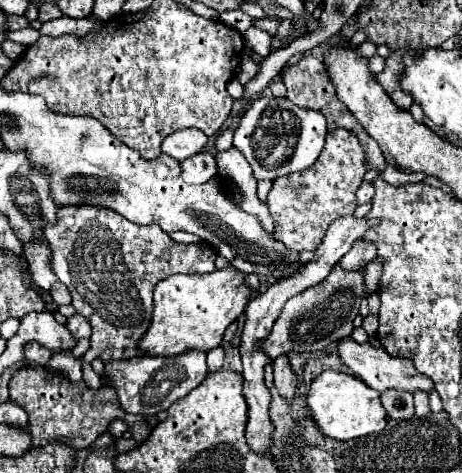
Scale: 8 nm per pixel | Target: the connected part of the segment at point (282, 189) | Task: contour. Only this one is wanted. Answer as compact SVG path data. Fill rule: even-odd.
M346 129L328 131L326 145L310 169L272 181L266 203L274 219L274 237L288 249L314 251L326 235L328 225L338 217L352 215L358 207L356 189L366 171L366 153L362 151L358 137Z

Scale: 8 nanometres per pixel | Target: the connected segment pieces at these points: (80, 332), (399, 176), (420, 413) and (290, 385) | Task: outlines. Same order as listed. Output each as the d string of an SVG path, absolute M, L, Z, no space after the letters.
M72 315L72 317L68 317L68 323L66 323L66 327L72 331L72 335L76 337L76 339L80 339L80 337L90 337L90 323L88 323L88 319L84 319L82 315Z
M388 164L385 170L381 173L382 178L394 186L402 186L409 183L419 183L427 177L424 173L405 173Z
M418 391L418 393L414 395L414 407L416 417L426 417L426 415L432 413L426 393L420 393L420 391Z
M280 355L274 359L272 363L274 367L274 383L276 383L276 389L284 395L284 399L288 403L292 403L292 397L294 397L294 391L296 391L296 375L288 363L288 355Z

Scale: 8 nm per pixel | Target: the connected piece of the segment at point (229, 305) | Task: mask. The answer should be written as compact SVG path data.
M234 267L216 269L206 275L172 275L158 281L154 289L152 325L140 341L146 355L172 357L190 349L210 351L222 343L222 335L246 309L252 289L246 285L246 275Z

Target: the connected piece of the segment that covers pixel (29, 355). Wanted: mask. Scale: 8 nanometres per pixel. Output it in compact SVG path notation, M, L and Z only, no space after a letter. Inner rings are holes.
M30 341L30 343L26 343L26 347L24 347L24 355L26 355L26 361L30 361L30 363L48 365L48 361L50 361L50 357L52 357L54 353L52 353L50 349L42 347L40 343Z

